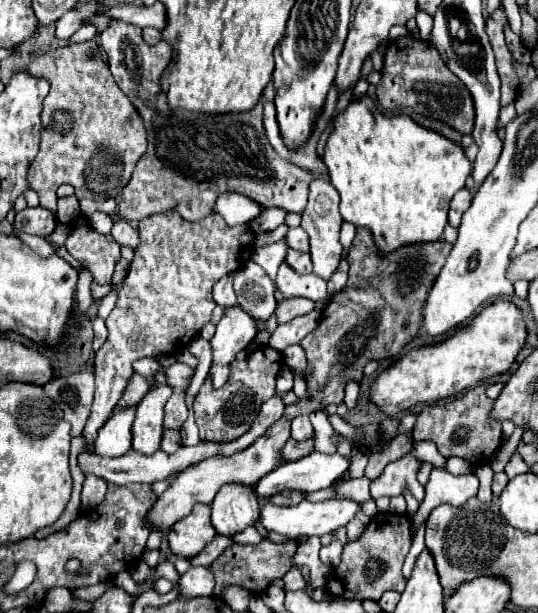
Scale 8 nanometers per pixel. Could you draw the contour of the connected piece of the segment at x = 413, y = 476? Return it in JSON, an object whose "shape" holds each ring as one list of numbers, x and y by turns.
{"shape":[[407,454,387,464,383,474,377,480,373,480,371,496,377,500,383,496,393,498,393,496,401,496,403,492,411,492,417,500,423,500,425,488,417,480,419,466,421,466,421,460,417,460,413,454]]}

